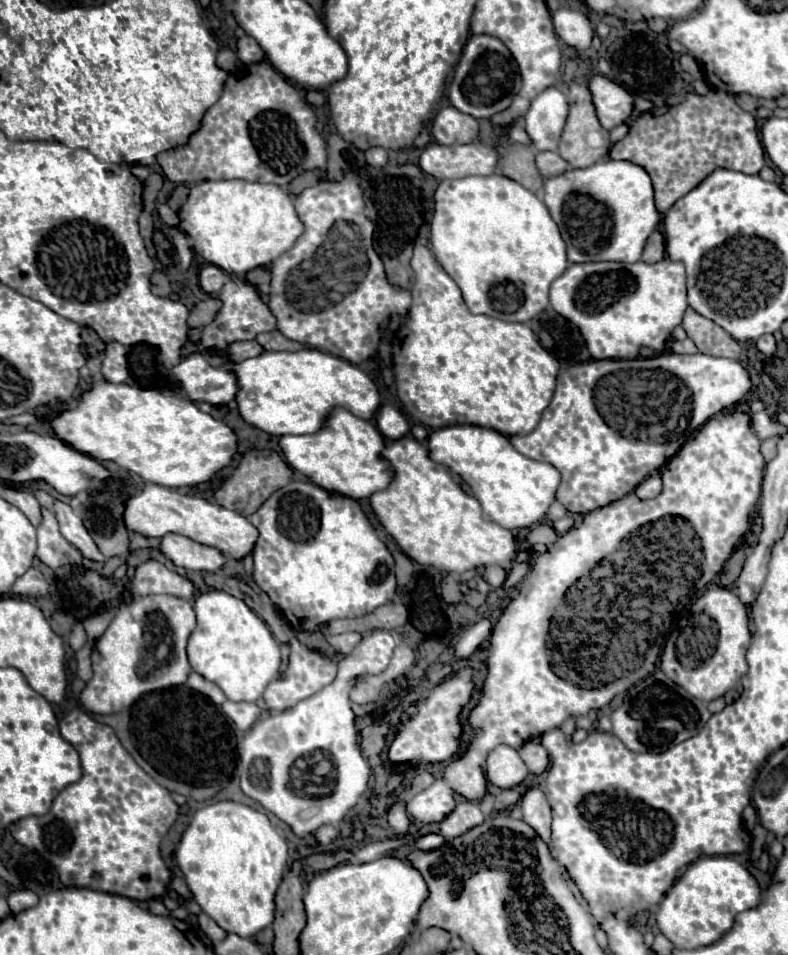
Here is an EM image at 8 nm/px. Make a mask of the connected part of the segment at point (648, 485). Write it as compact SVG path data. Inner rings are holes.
M652 472L648 476L648 480L644 480L636 490L634 494L642 500L648 500L648 498L656 498L658 494L662 492L662 480L660 480L660 474L658 472Z

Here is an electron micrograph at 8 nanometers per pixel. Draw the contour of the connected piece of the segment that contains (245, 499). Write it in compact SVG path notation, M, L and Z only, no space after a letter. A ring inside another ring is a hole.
M250 450L242 454L234 474L226 478L222 486L214 492L214 502L228 510L236 510L242 516L250 516L260 508L260 504L264 504L264 500L268 500L272 492L284 488L290 482L290 478L292 478L292 470L274 450Z

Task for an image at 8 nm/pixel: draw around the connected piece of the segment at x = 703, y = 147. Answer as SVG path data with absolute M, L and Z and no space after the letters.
M712 90L706 96L688 94L678 106L642 112L630 124L628 134L610 148L610 158L628 160L648 172L660 214L668 212L678 198L696 188L716 168L758 174L764 166L764 150L758 140L754 116L742 110L732 94L722 90Z

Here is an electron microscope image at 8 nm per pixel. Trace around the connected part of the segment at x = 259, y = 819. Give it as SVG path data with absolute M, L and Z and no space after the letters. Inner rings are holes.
M232 800L204 806L192 816L190 826L184 830L174 856L194 900L222 930L248 938L272 924L274 894L286 870L288 846L278 830L270 824L266 814Z

